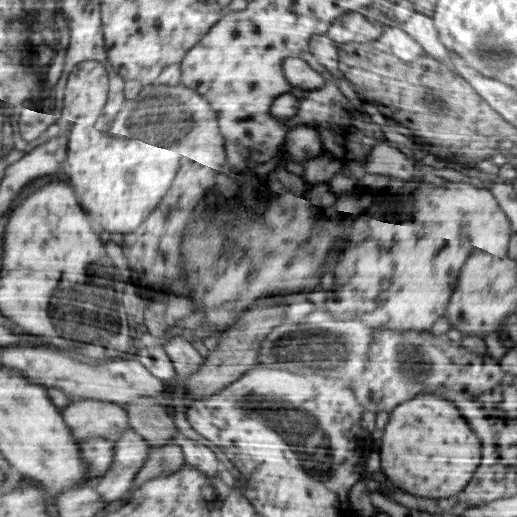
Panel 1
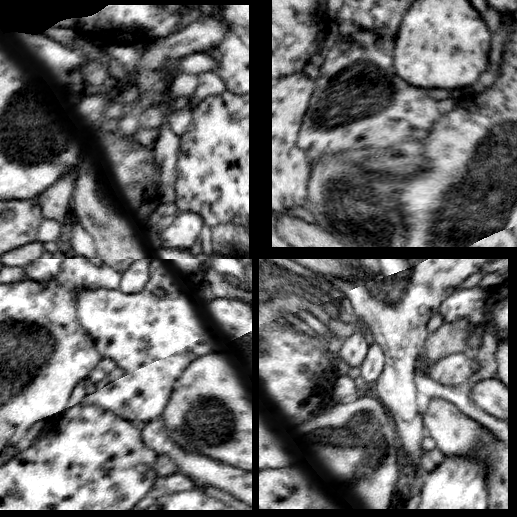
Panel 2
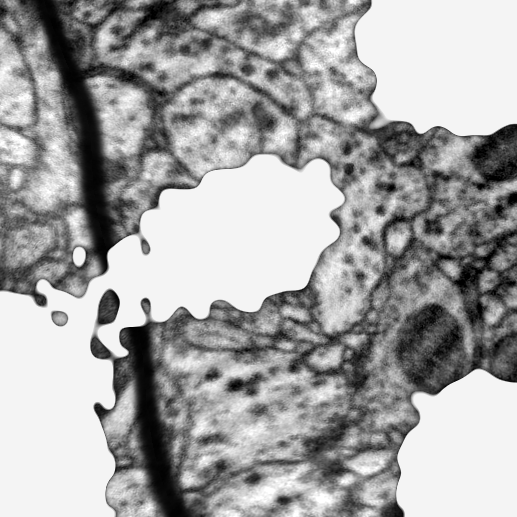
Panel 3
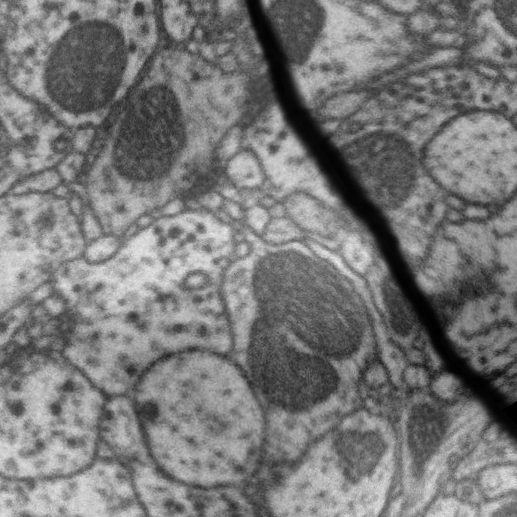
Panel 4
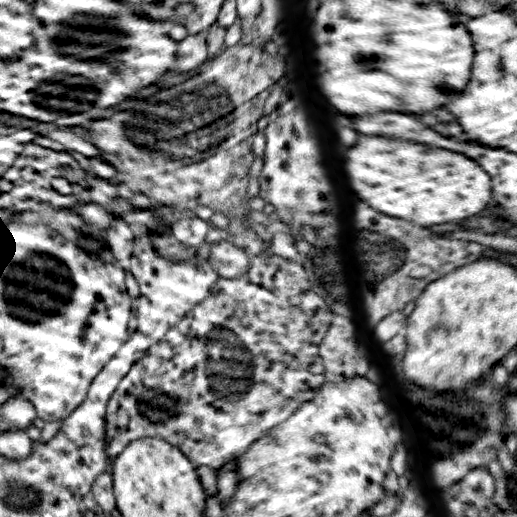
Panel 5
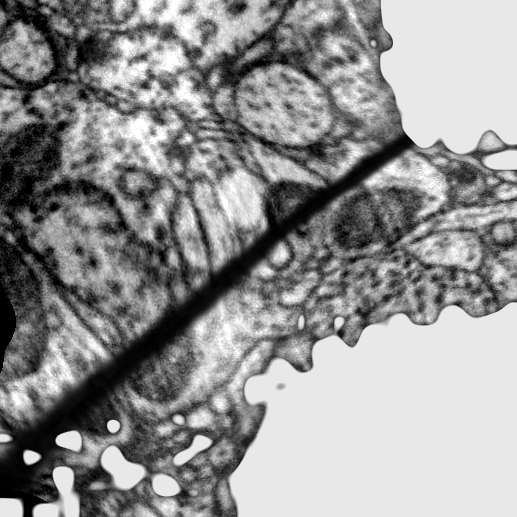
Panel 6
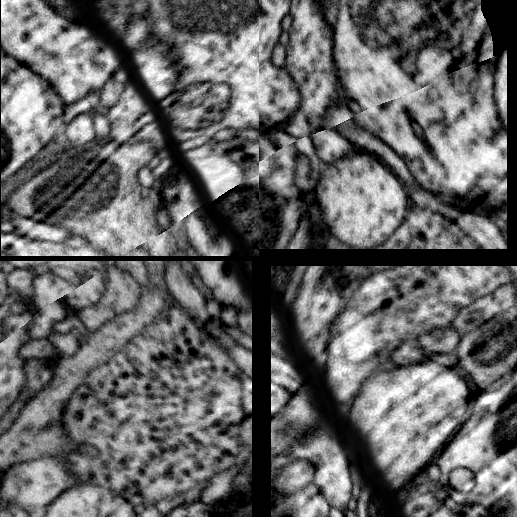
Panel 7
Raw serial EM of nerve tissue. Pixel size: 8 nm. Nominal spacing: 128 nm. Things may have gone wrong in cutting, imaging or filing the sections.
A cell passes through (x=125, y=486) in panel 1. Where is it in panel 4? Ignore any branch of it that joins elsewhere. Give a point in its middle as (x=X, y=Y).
(x=448, y=385)

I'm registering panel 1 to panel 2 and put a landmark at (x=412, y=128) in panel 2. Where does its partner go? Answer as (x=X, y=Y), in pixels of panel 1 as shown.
(x=355, y=396)

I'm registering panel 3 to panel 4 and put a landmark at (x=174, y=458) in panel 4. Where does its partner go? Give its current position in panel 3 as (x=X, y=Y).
(x=225, y=92)

